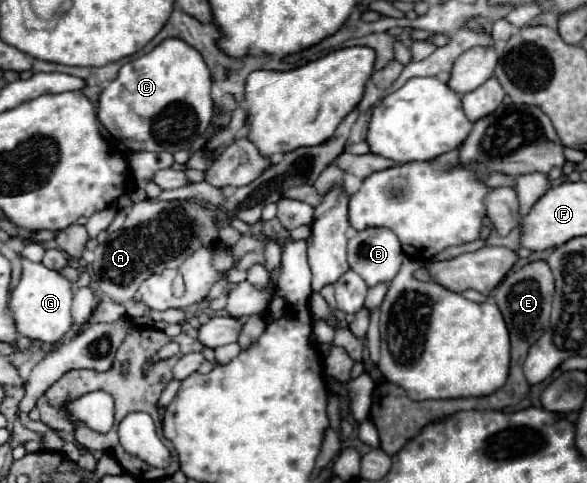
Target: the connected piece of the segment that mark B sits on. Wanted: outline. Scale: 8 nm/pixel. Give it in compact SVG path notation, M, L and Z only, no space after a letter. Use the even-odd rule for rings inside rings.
M367 228L347 244L347 260L367 286L391 282L403 264L403 250L389 228Z

